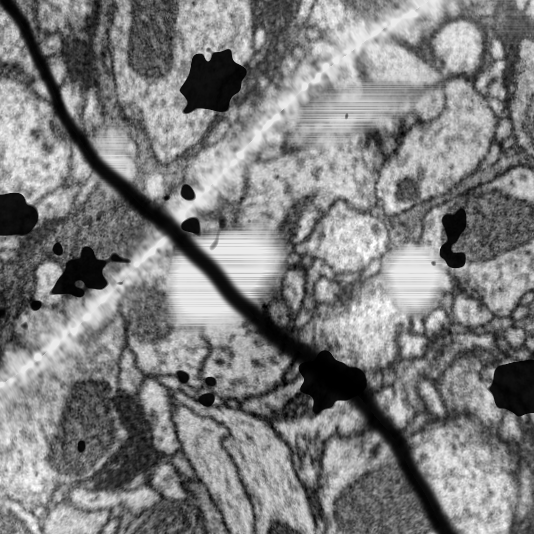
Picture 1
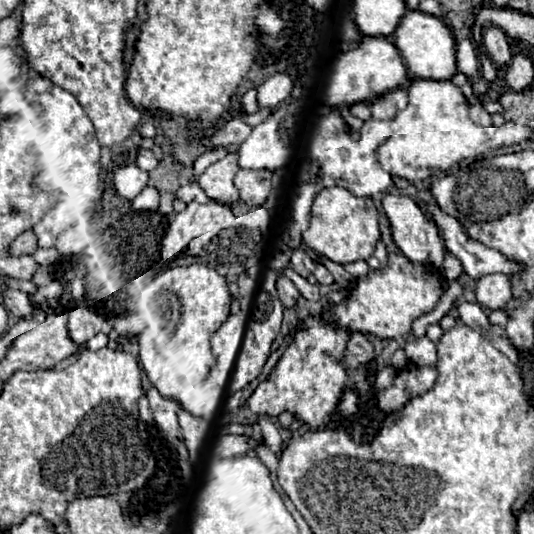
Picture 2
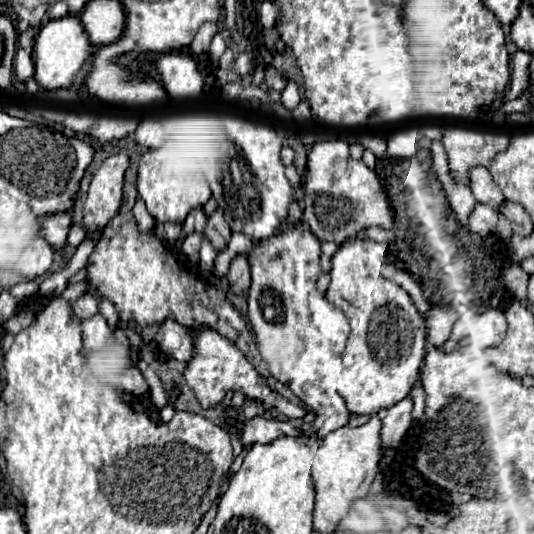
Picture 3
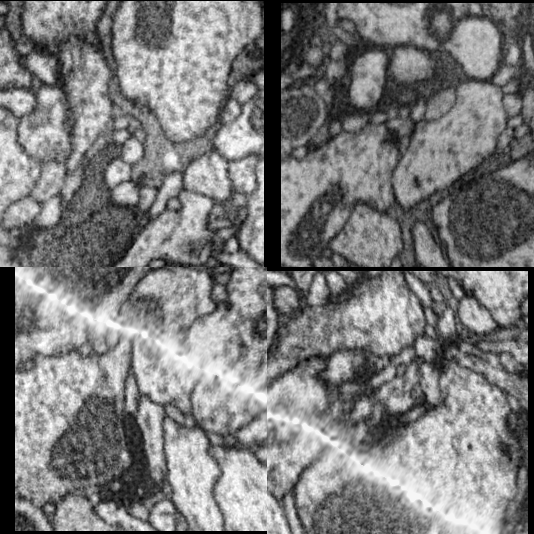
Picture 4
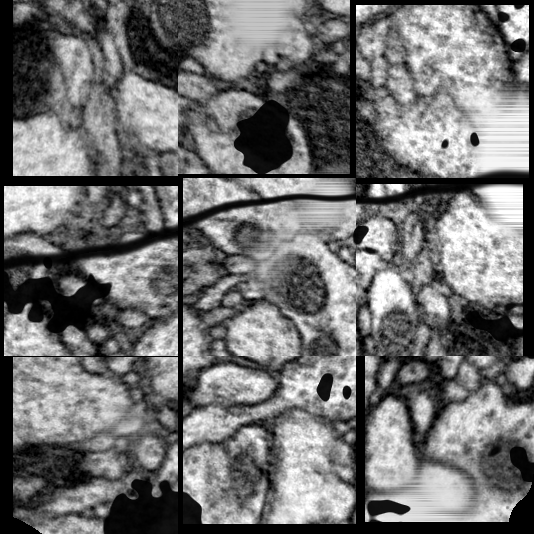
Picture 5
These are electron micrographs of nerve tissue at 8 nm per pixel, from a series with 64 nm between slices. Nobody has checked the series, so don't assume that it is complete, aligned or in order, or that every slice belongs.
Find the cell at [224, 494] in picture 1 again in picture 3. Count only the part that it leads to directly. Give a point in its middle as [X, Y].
[344, 464]

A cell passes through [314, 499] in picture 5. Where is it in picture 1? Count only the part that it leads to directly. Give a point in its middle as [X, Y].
[431, 160]

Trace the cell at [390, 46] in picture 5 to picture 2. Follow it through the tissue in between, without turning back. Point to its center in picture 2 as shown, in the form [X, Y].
[24, 246]

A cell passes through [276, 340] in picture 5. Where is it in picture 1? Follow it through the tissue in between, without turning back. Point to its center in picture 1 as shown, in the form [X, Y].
[350, 241]

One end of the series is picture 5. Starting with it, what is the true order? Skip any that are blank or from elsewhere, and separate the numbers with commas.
5, 2, 3, 4, 1

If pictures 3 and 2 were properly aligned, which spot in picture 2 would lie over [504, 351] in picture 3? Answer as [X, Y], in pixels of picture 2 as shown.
[73, 341]

